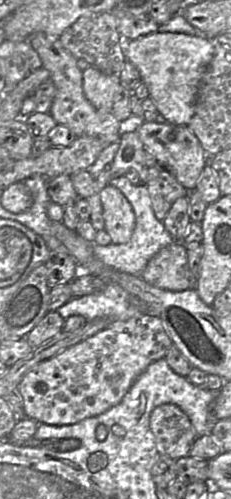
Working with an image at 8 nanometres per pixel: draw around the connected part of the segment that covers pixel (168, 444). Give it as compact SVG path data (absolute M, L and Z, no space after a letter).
M170 403L153 409L150 429L158 453L174 460L187 456L197 437L188 416L178 406Z

